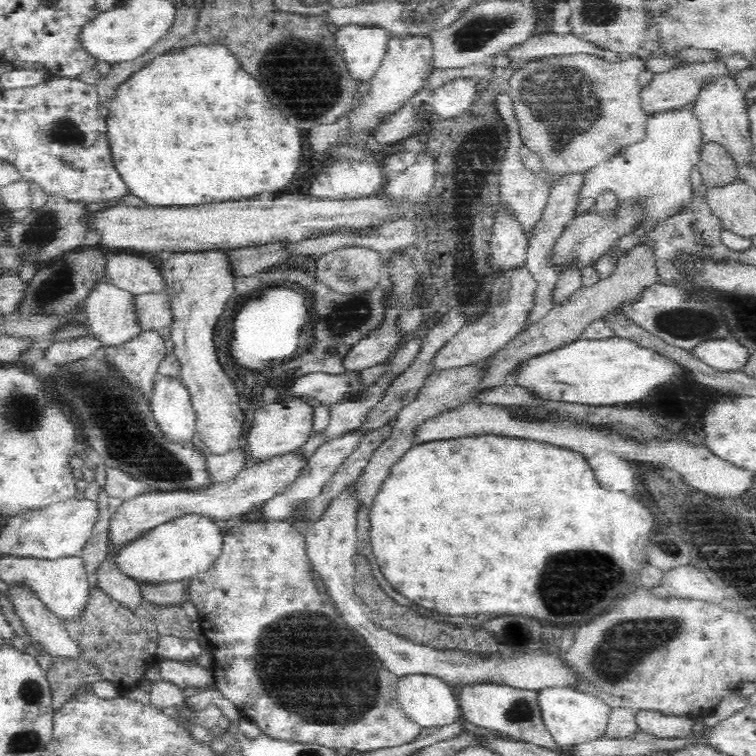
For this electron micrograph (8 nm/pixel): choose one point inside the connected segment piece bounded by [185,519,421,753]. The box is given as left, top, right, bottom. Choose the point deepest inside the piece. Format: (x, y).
(257, 601)

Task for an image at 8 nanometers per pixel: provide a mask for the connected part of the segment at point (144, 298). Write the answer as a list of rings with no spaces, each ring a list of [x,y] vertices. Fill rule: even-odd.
[[[165,290],[134,295],[135,313],[143,330],[166,331],[172,324],[169,296]]]

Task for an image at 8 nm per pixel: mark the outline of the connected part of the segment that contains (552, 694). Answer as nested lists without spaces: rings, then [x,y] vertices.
[[[548,688],[540,691],[538,702],[547,729],[551,732],[554,742],[561,747],[574,747],[606,736],[613,707],[596,695],[582,690],[571,690],[571,688]]]

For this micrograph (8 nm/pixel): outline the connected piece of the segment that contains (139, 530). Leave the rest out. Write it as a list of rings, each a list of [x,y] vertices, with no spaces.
[[[302,447],[292,449],[281,455],[259,461],[250,468],[243,469],[234,479],[220,482],[208,490],[200,492],[150,492],[148,490],[125,500],[115,512],[110,515],[108,525],[109,545],[120,552],[128,544],[140,540],[146,532],[164,524],[174,517],[184,513],[204,513],[213,519],[226,520],[240,517],[250,510],[262,507],[268,500],[284,495],[305,476],[305,471],[311,466],[311,455],[306,455]]]

